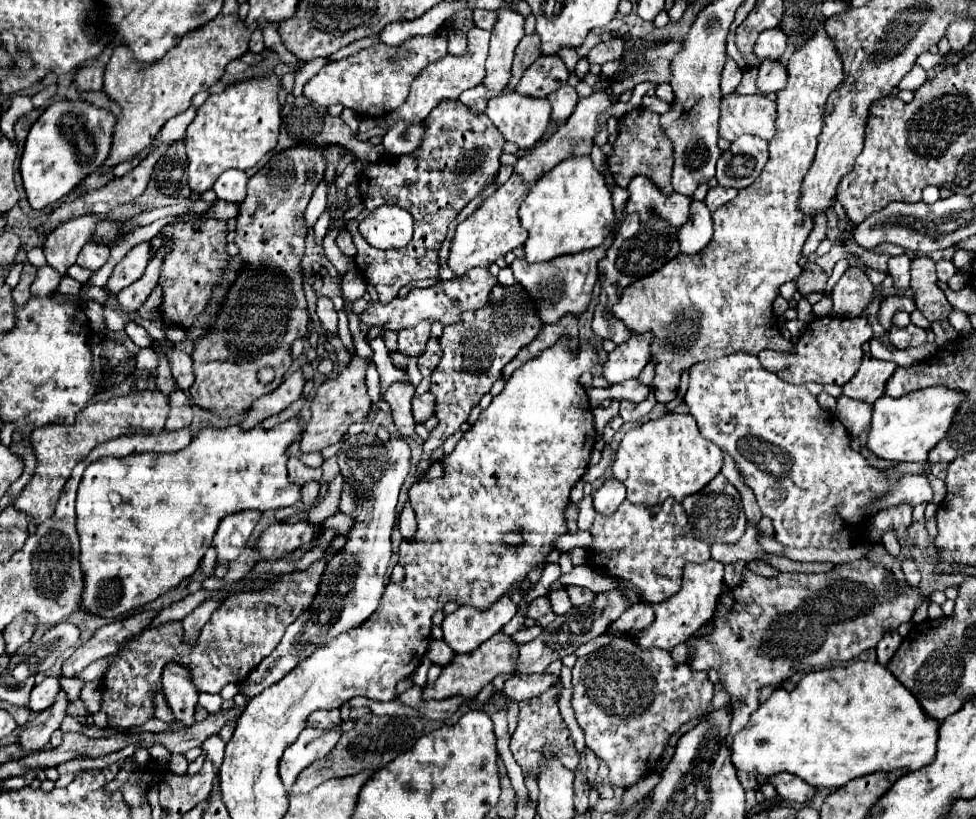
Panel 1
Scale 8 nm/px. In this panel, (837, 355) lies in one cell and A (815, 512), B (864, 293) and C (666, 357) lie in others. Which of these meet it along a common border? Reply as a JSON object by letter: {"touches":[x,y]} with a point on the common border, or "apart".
{"A":{"touches":[776,374]},"B":{"touches":[845,317]},"C":{"touches":[778,350]}}

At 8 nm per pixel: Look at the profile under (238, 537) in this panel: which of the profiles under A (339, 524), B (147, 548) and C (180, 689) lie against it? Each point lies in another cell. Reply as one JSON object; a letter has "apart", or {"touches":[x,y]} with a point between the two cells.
{"A":"apart","B":{"touches":[232,514]},"C":"apart"}

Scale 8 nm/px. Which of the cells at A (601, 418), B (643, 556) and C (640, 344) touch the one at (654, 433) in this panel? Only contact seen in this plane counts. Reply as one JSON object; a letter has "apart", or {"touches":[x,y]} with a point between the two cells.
{"A":"apart","B":{"touches":[653,505]},"C":"apart"}

